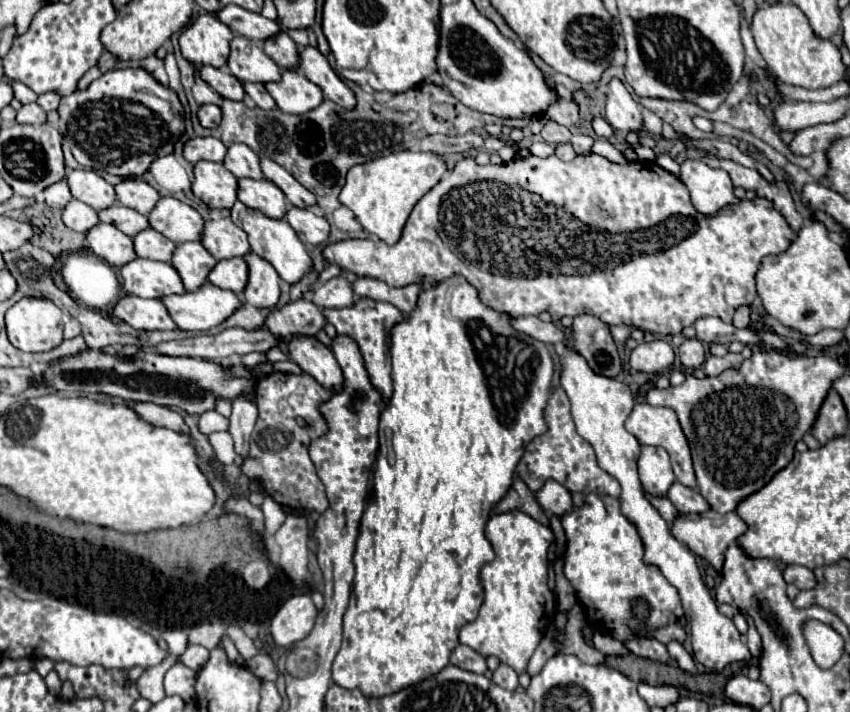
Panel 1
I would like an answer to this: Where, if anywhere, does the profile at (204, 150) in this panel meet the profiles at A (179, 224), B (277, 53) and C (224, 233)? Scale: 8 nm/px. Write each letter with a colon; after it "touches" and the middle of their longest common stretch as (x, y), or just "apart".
A: apart
B: apart
C: apart

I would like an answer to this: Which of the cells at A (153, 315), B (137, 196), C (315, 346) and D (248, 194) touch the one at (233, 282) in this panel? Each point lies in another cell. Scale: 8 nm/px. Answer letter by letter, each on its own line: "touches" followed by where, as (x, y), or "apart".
A: apart
B: apart
C: apart
D: apart

